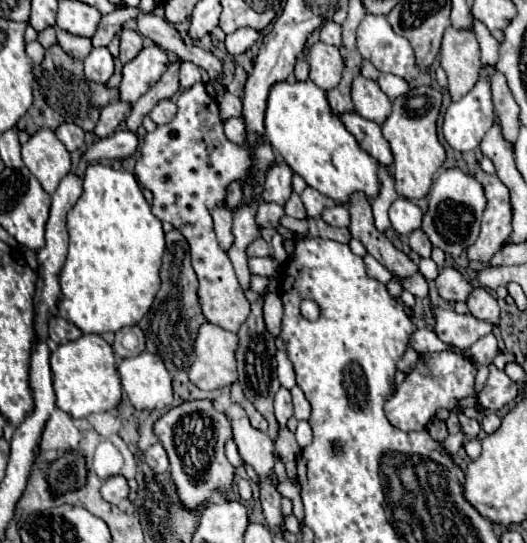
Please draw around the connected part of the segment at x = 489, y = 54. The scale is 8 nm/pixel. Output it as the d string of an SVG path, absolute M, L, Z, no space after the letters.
M472 19L472 31L480 43L480 49L482 49L482 65L494 67L498 61L498 41L490 35L486 25L478 19Z

